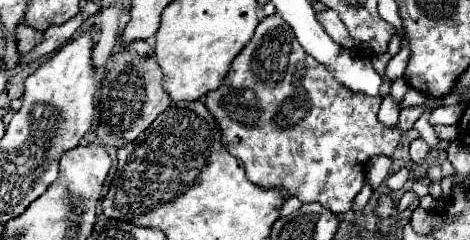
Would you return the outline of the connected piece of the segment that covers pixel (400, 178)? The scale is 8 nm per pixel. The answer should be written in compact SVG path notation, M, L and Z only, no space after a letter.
M402 167L396 175L390 175L390 177L388 177L388 189L390 189L390 191L398 191L398 189L402 189L404 183L408 181L410 171L412 171L412 167Z

